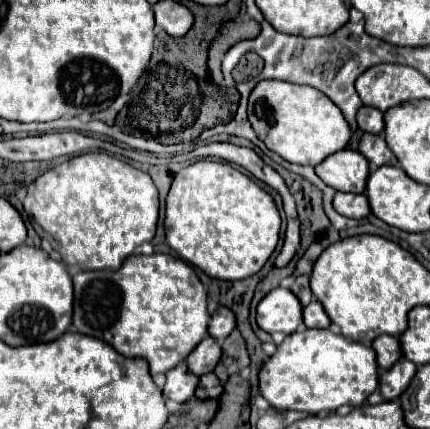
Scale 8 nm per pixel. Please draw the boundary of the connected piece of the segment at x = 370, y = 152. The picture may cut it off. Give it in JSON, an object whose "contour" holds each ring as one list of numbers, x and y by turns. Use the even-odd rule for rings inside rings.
{"contour":[[364,133,364,137,360,139,360,153,370,161,372,169,378,169,382,165,398,165,396,155,390,151,390,147,386,145,384,135,372,135,372,133]]}

